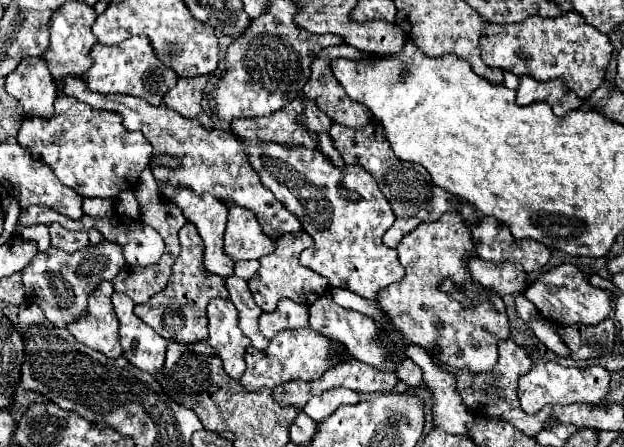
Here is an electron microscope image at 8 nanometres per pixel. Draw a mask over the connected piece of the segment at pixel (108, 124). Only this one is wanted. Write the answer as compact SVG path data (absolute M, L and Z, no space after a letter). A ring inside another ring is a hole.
M57 96L55 116L49 120L25 118L17 142L27 146L35 160L51 166L65 186L91 198L117 198L121 190L135 190L153 154L141 132L125 130L119 112L95 110L71 96Z

